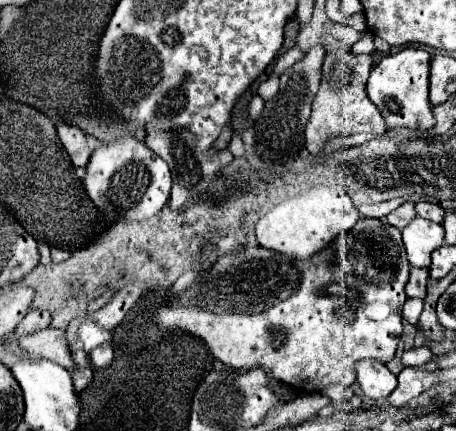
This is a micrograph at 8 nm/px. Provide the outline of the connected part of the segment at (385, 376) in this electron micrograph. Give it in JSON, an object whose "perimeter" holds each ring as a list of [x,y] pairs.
{"perimeter":[[[362,360],[356,364],[358,386],[366,398],[384,400],[396,388],[396,376],[378,360]]]}

